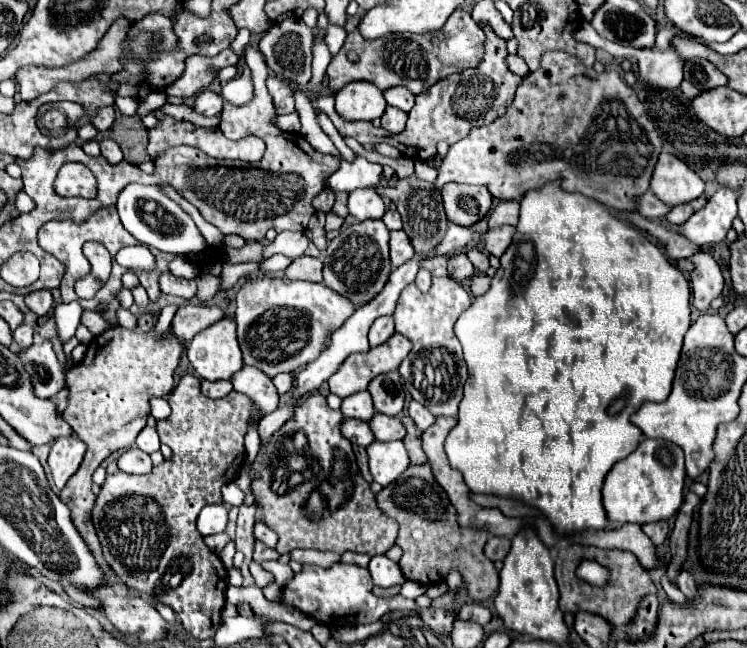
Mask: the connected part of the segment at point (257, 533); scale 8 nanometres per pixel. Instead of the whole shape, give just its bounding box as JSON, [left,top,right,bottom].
[253,520,277,548]

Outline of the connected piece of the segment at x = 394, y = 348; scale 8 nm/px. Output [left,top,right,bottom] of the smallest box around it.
[329,334,411,398]

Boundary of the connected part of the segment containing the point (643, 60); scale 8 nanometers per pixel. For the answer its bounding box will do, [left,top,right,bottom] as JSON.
[635,44,685,90]

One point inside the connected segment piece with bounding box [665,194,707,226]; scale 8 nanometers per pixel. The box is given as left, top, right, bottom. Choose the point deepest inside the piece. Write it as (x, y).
(680, 214)

